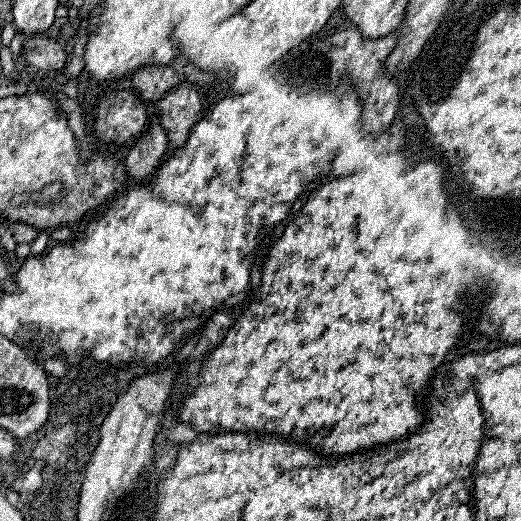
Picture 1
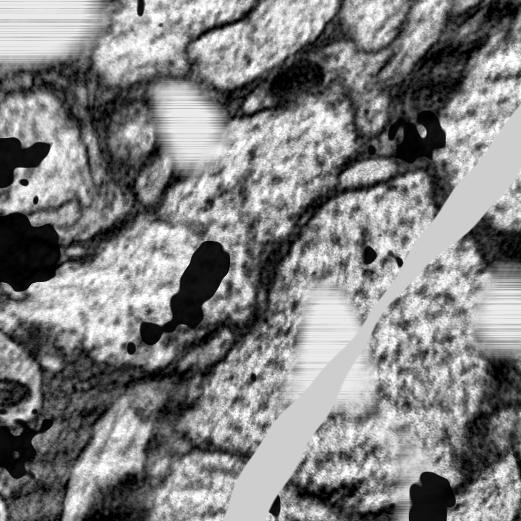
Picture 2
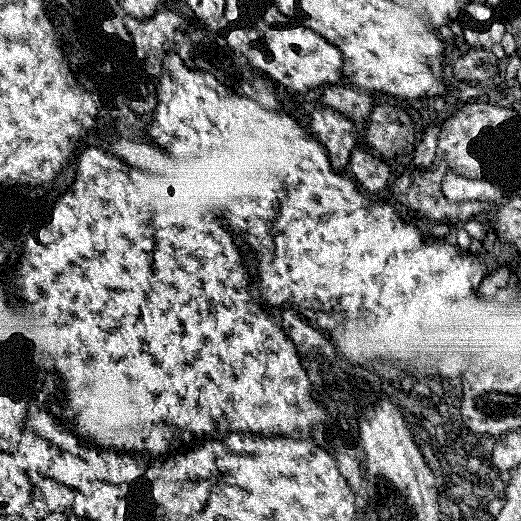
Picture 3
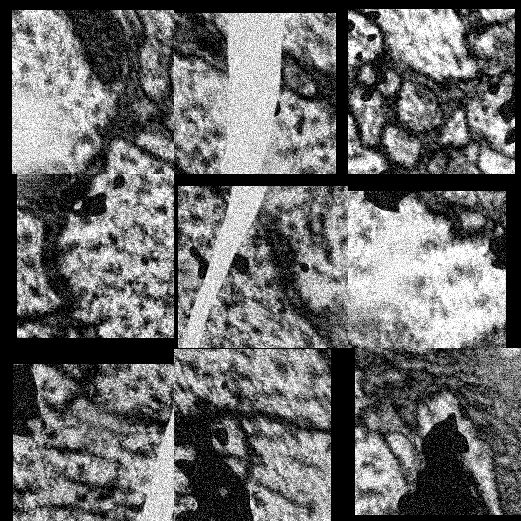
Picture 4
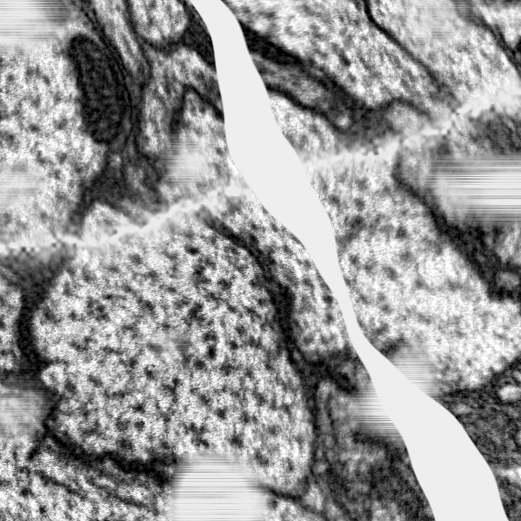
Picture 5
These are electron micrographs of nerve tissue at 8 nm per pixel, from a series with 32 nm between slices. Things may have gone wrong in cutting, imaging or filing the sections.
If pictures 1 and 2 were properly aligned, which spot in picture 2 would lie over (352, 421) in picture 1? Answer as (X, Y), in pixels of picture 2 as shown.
(378, 481)

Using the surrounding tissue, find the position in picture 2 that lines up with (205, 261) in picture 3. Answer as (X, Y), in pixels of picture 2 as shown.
(315, 278)

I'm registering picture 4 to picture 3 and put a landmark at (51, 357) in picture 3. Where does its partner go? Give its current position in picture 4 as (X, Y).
(95, 326)

